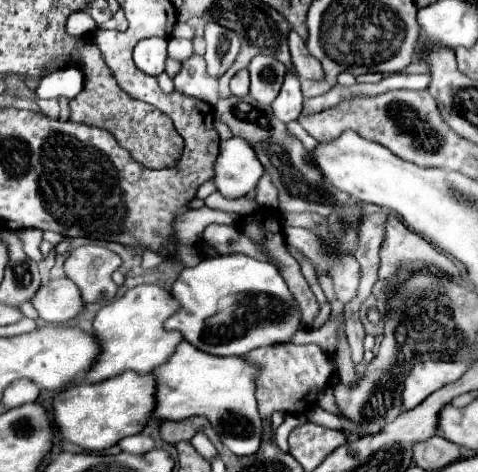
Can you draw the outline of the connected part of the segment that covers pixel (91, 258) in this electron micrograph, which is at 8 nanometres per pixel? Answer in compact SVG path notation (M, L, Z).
M79 246L79 248L71 250L69 258L65 260L65 274L69 280L73 280L79 286L85 304L111 302L117 294L117 284L111 280L111 274L119 266L121 266L121 258L115 252L111 252L103 246Z

